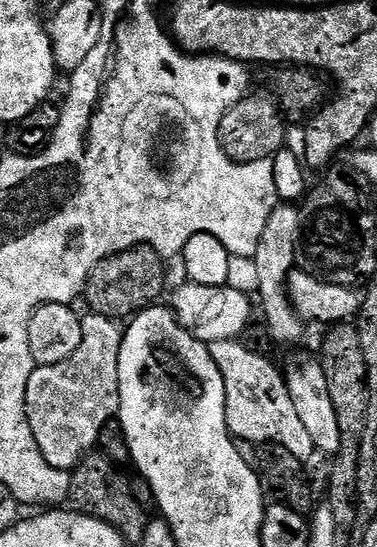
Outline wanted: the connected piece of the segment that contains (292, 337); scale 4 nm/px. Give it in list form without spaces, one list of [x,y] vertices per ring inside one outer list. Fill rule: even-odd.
[[[277,205],[262,229],[258,249],[254,256],[254,266],[258,269],[255,286],[260,290],[260,303],[264,306],[264,319],[272,330],[272,335],[280,343],[296,343],[304,335],[306,324],[300,314],[292,308],[288,296],[288,275],[297,266],[296,246],[300,243],[301,212],[292,205]]]

